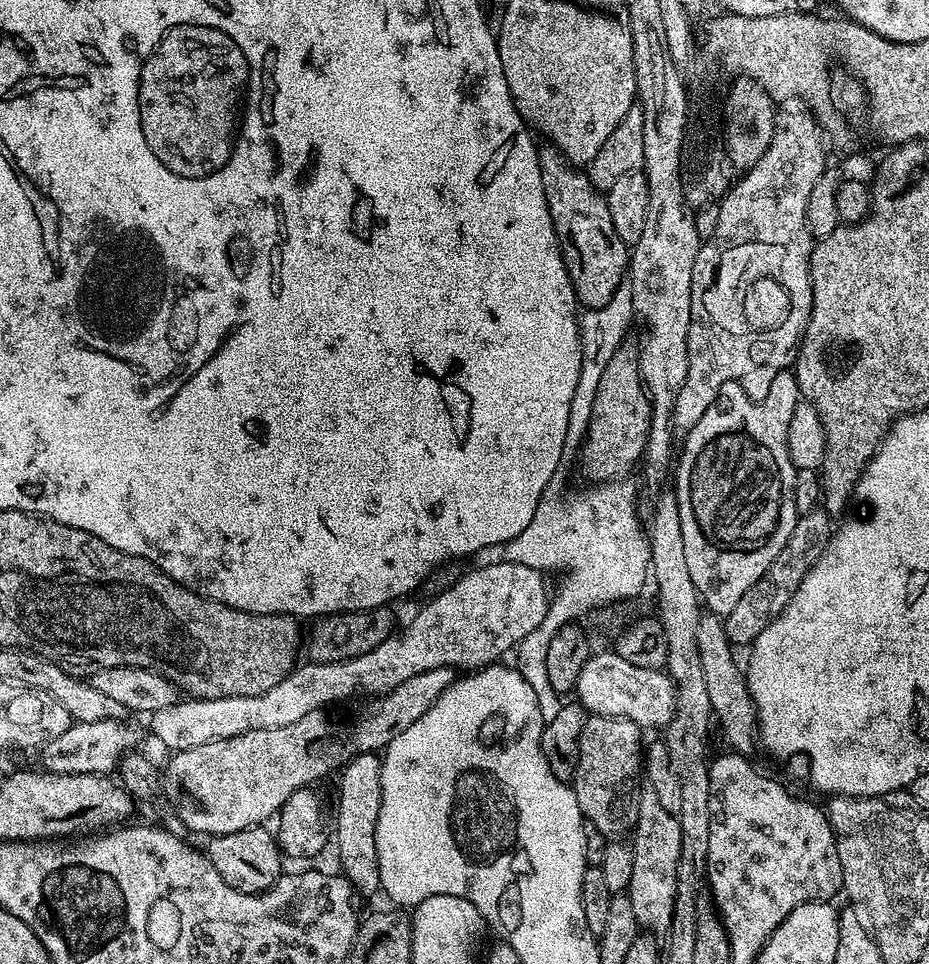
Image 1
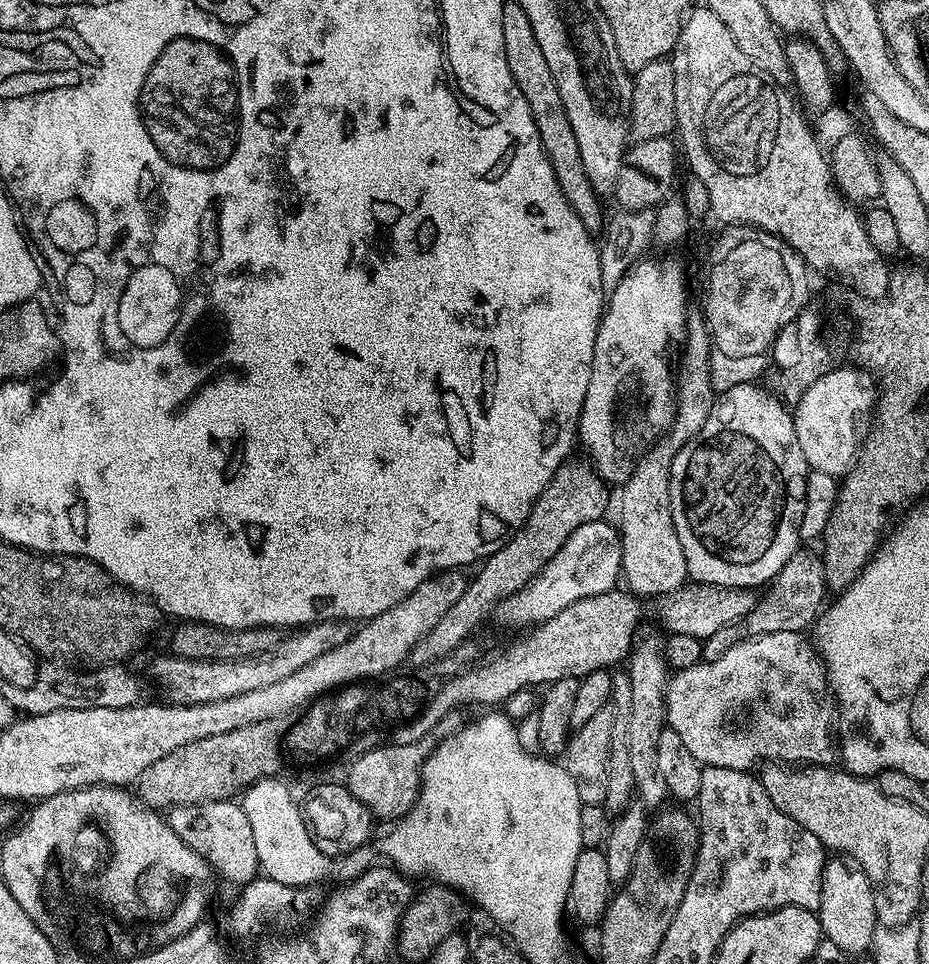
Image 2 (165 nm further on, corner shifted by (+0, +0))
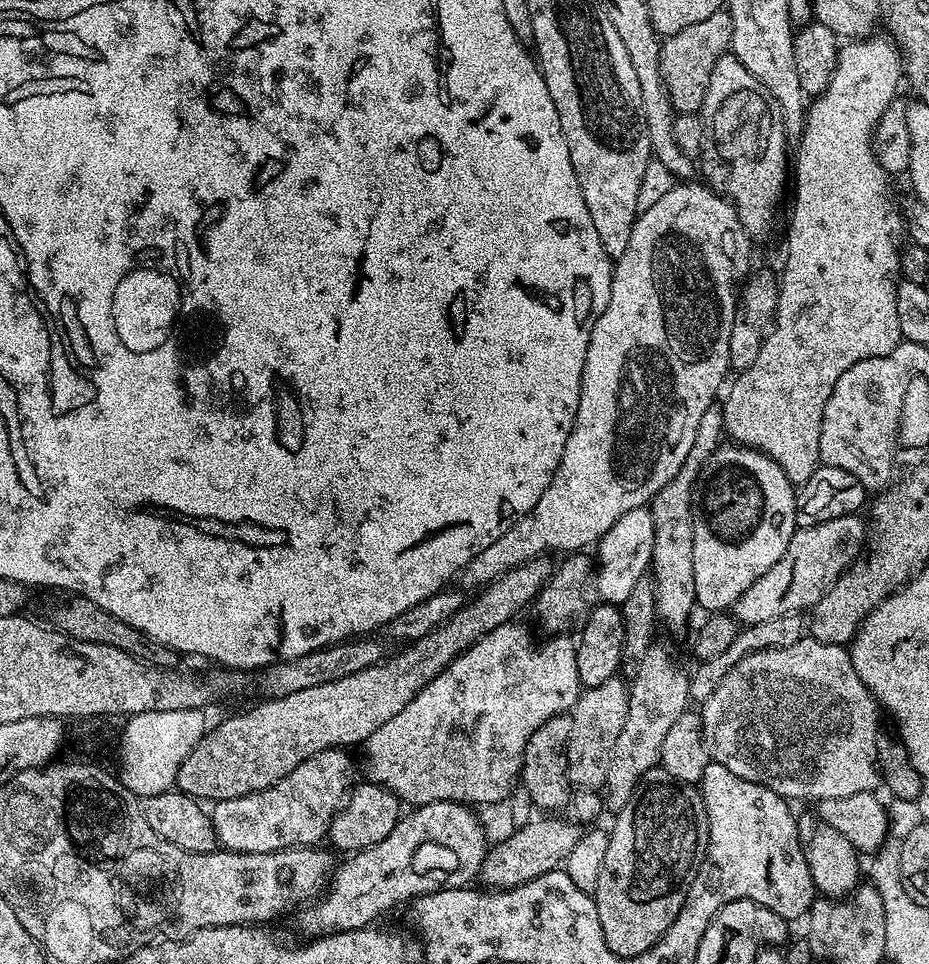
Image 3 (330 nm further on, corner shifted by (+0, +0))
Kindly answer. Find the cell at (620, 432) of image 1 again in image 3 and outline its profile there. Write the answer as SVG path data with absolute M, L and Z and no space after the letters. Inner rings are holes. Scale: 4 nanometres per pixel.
M547 555L526 562L506 574L492 584L486 584L474 600L469 599L463 607L453 614L442 626L438 626L426 638L418 638L405 643L397 656L389 655L380 663L366 670L358 670L358 674L350 674L350 678L338 678L338 682L322 682L322 686L310 686L310 690L298 690L298 694L286 694L273 700L264 698L253 708L240 712L237 716L228 716L217 728L209 727L201 741L194 746L177 772L175 787L179 791L201 802L215 802L226 798L238 798L258 790L266 790L274 786L294 766L298 766L306 758L318 754L327 748L347 749L348 744L363 745L364 741L378 730L378 726L390 722L402 706L406 706L424 687L435 678L450 662L459 658L471 644L477 644L490 630L498 630L498 626L515 621L516 616L524 607L535 601L535 598L551 579L554 569Z

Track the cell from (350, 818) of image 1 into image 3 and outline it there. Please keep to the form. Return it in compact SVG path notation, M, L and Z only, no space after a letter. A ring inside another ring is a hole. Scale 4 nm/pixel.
M509 622L498 626L498 630L490 630L490 634L483 636L477 644L471 644L459 658L450 662L450 666L443 668L410 703L402 706L402 710L398 710L398 714L394 714L394 718L390 718L390 722L378 726L378 730L374 730L374 734L370 734L370 738L364 741L362 745L364 772L368 775L365 777L371 783L394 793L401 802L408 806L433 804L439 800L454 800L458 804L469 806L496 804L499 800L507 801L509 793L517 783L520 766L524 762L526 742L530 742L530 734L534 734L534 730L538 730L538 726L542 726L542 722L546 722L551 716L571 713L572 707L576 704L576 699L582 691L578 678L577 641L573 637L571 640L570 637L572 636L568 634L556 634L551 638L544 638L546 640L541 644L536 644L535 638L520 625L520 622Z

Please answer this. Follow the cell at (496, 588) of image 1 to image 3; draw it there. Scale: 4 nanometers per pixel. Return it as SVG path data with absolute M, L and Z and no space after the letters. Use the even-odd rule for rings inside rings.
M646 506L635 507L618 518L615 524L597 541L596 569L594 572L594 588L598 597L605 603L621 605L630 596L631 590L637 586L649 571L654 548L654 524L651 509Z

